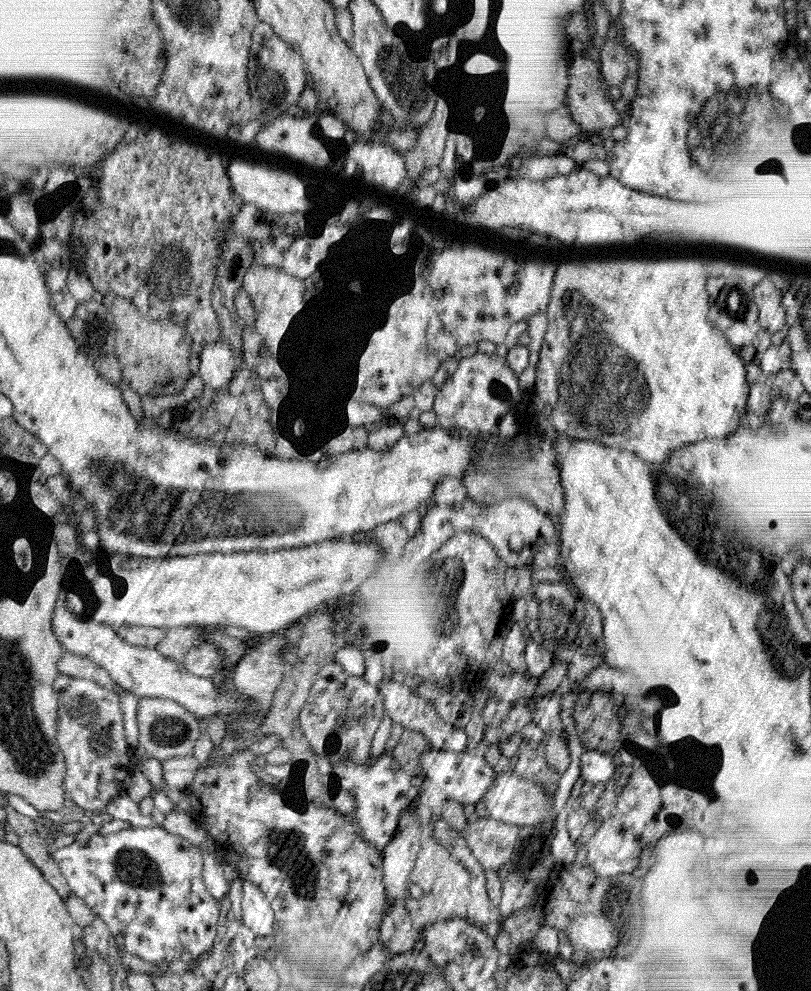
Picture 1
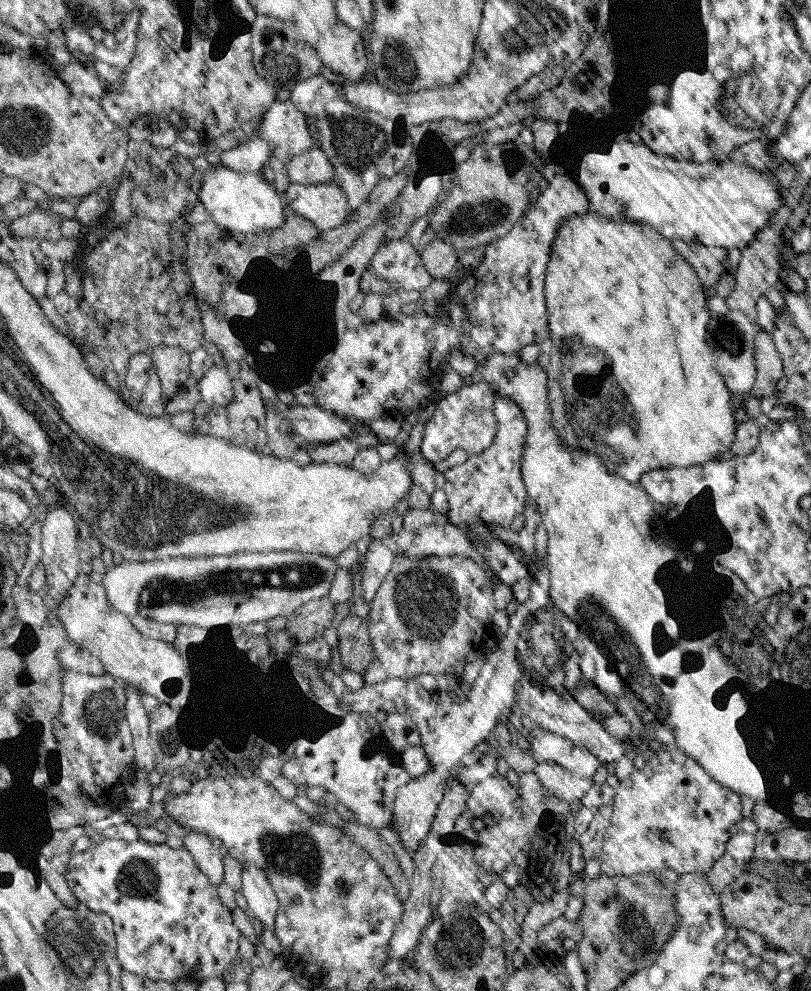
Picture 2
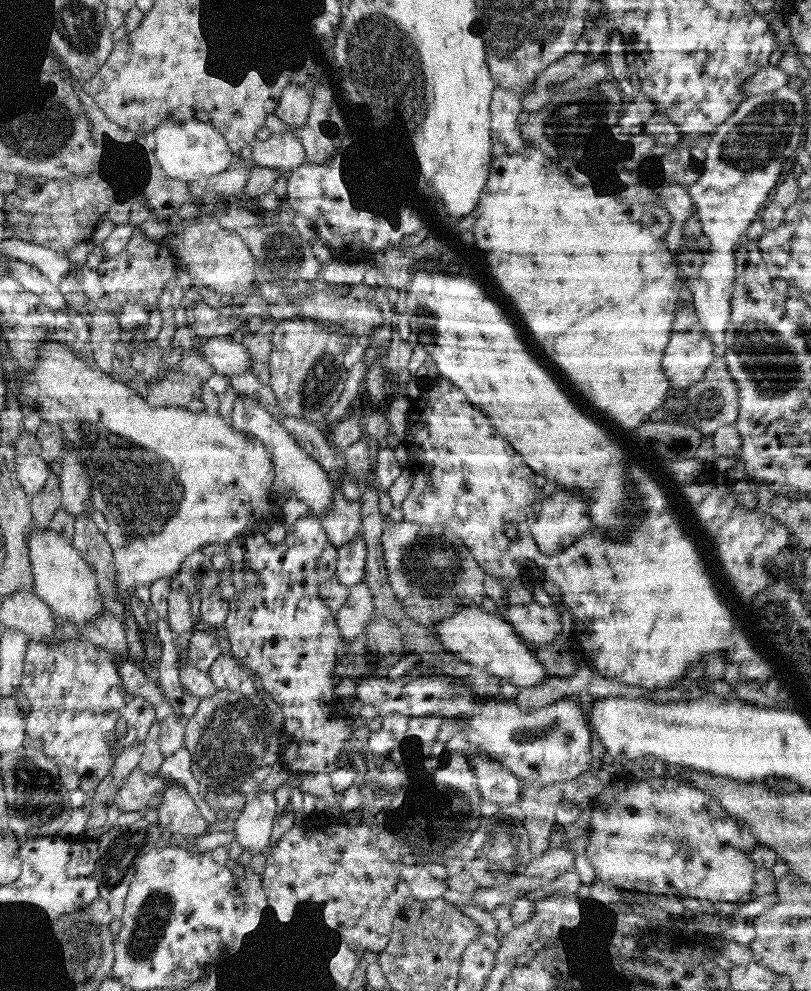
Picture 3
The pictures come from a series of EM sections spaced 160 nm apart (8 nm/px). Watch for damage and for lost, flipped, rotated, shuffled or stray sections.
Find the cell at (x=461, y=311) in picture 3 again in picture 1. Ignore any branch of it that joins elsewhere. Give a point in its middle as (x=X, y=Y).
(x=690, y=598)

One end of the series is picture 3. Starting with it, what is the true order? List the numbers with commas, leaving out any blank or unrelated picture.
3, 2, 1

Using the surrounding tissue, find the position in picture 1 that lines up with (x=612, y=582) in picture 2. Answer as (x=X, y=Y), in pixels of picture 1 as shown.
(x=626, y=559)

